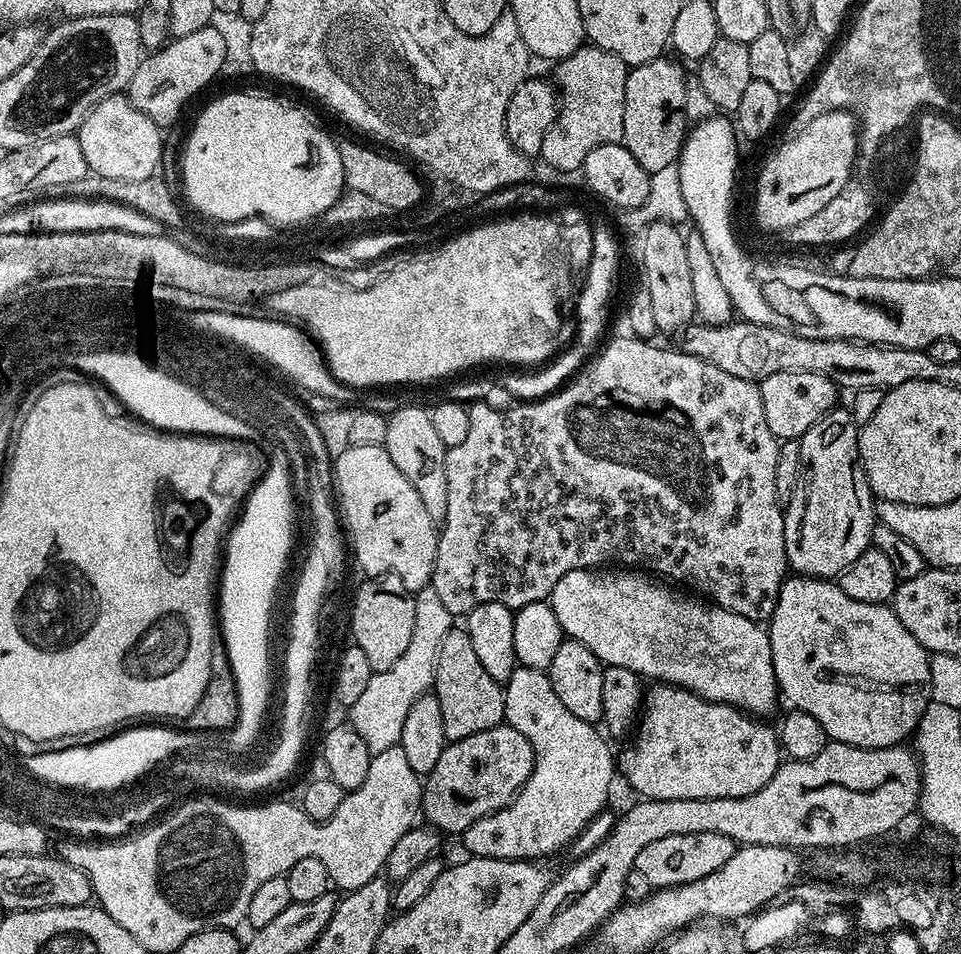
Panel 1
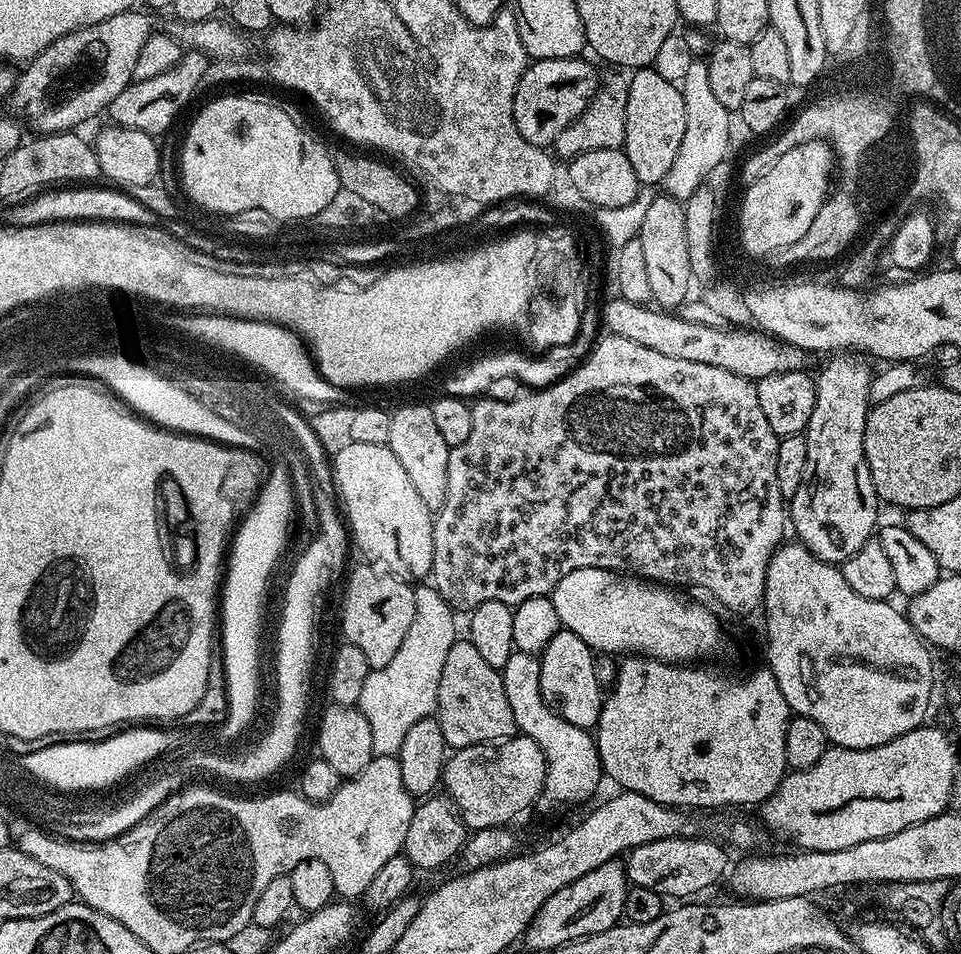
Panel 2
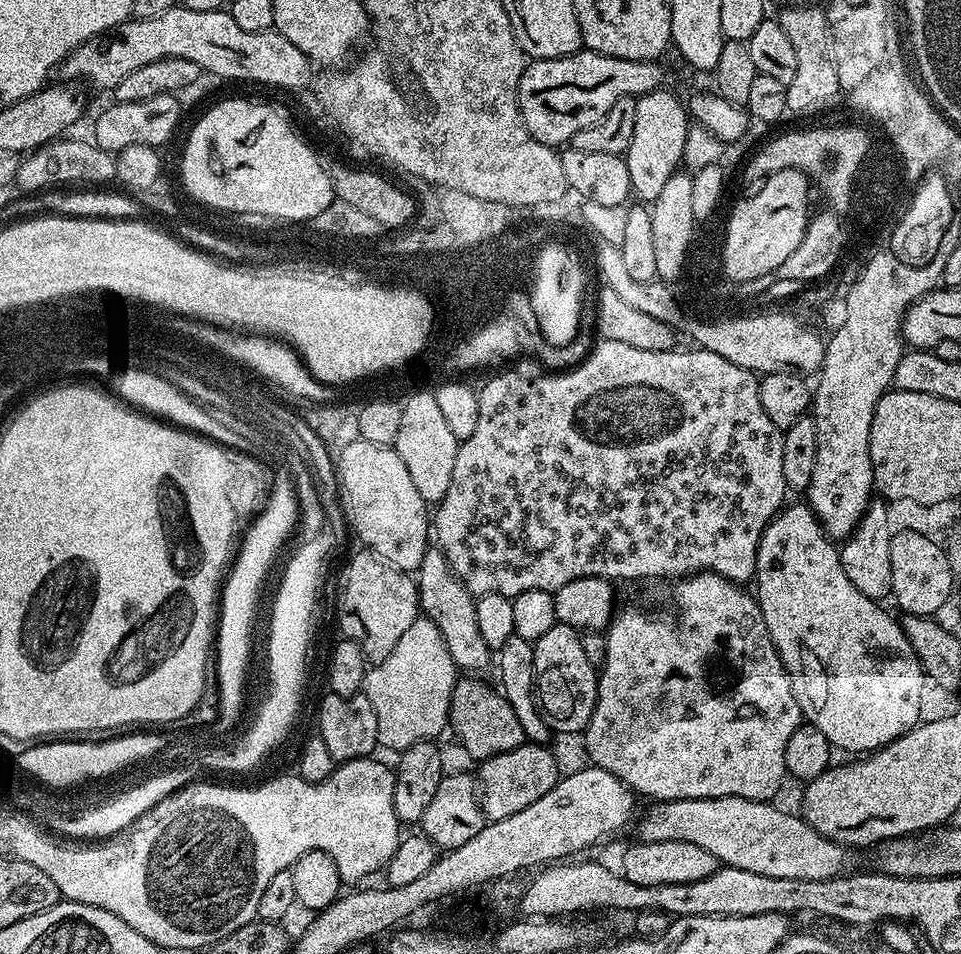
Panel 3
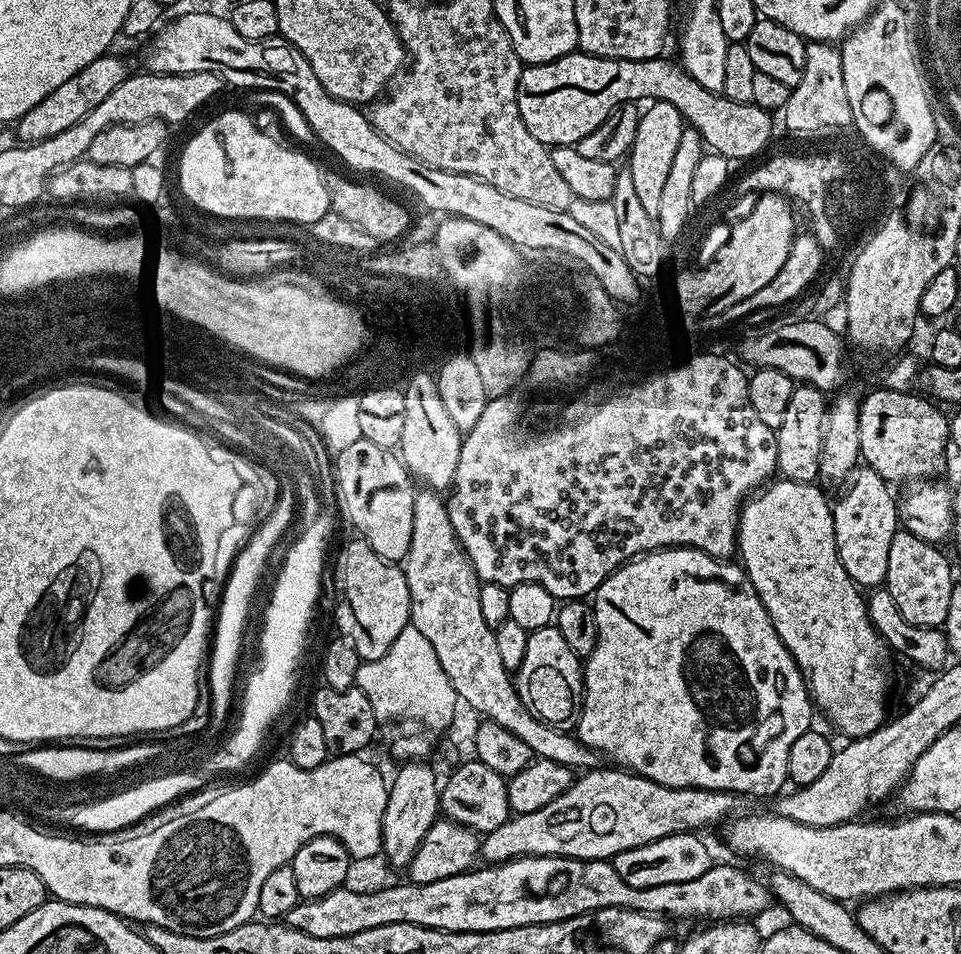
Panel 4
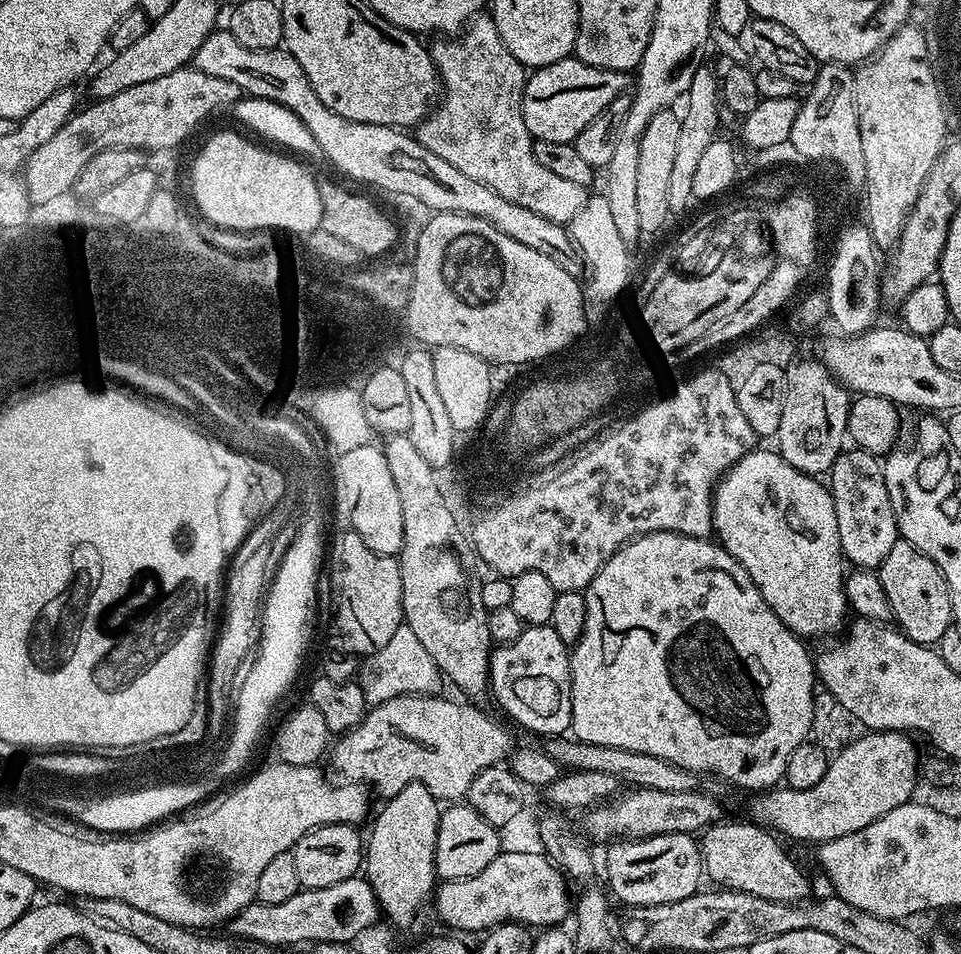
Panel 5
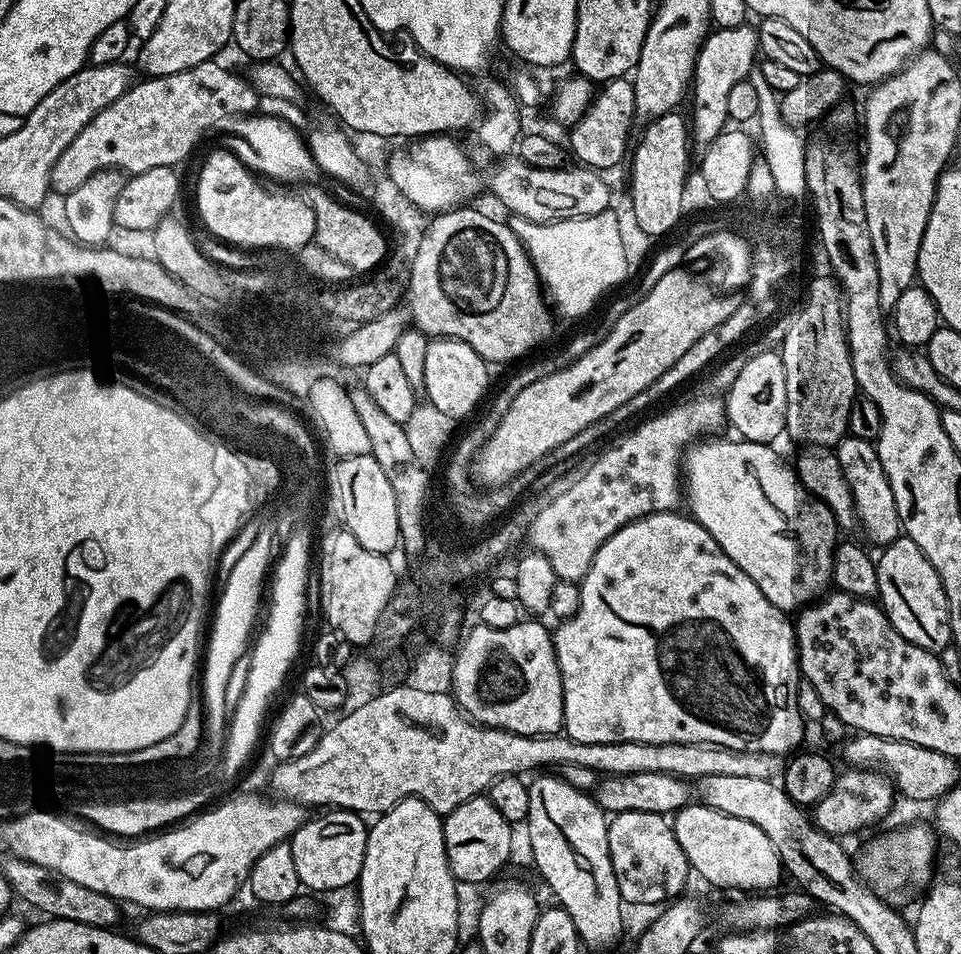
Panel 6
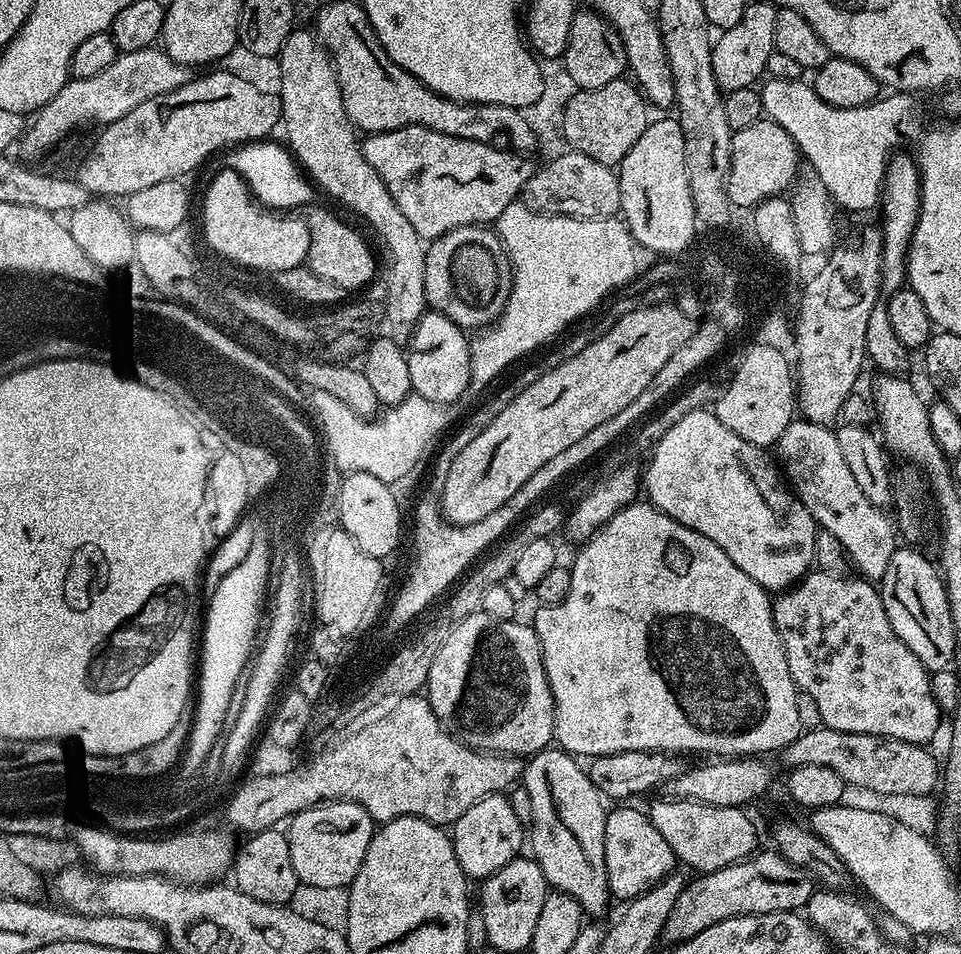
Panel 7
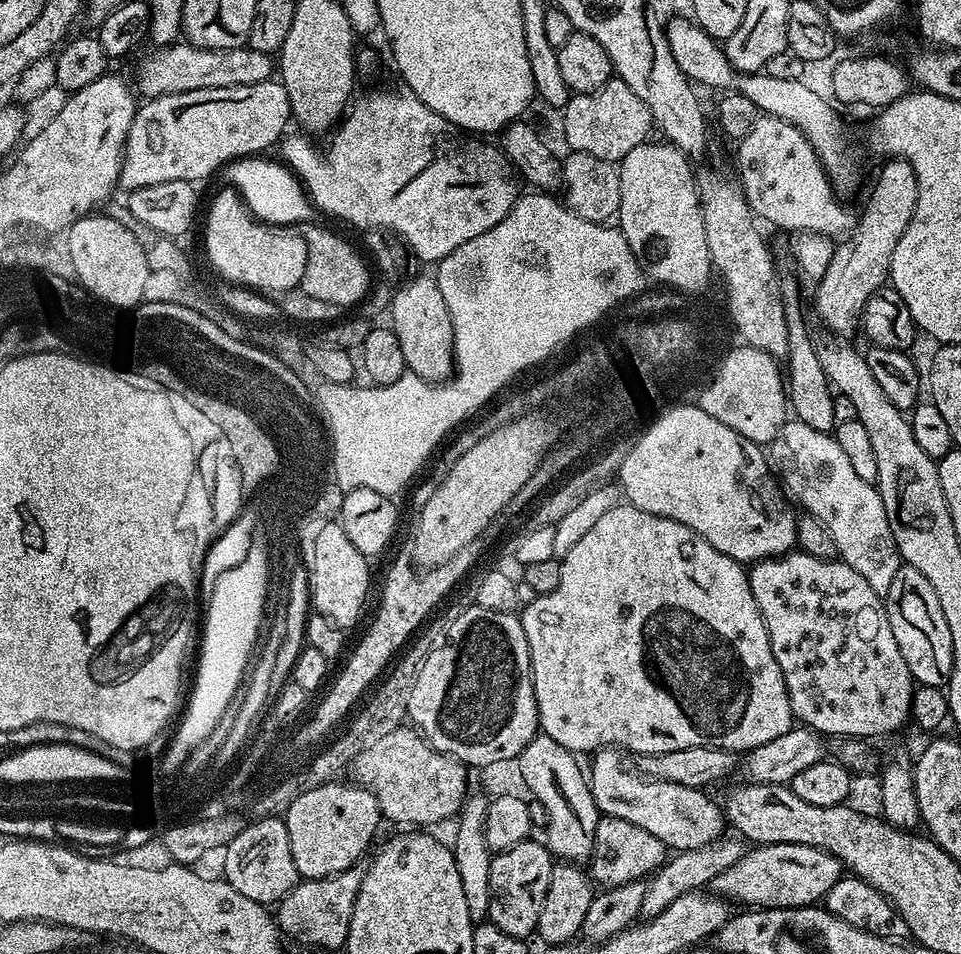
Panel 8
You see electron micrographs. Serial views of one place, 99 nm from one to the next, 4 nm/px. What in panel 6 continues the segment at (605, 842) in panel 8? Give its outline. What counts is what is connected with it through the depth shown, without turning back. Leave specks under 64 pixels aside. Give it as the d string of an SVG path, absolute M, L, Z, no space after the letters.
M653 812L615 813L608 821L608 837L610 862L614 866L618 890L625 905L660 906L683 893L680 891L690 877L690 869L668 816L659 816Z

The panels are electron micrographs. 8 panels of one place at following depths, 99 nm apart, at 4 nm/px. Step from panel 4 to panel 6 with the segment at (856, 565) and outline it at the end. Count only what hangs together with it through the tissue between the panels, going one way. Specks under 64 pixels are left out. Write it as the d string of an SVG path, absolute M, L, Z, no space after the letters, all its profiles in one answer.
M848 434L835 445L834 453L853 496L855 523L858 528L861 528L877 546L892 544L902 535L902 529L898 518L898 506L894 506L894 494L890 491L890 478L886 478L886 470L882 470L882 461L878 459L875 443Z

